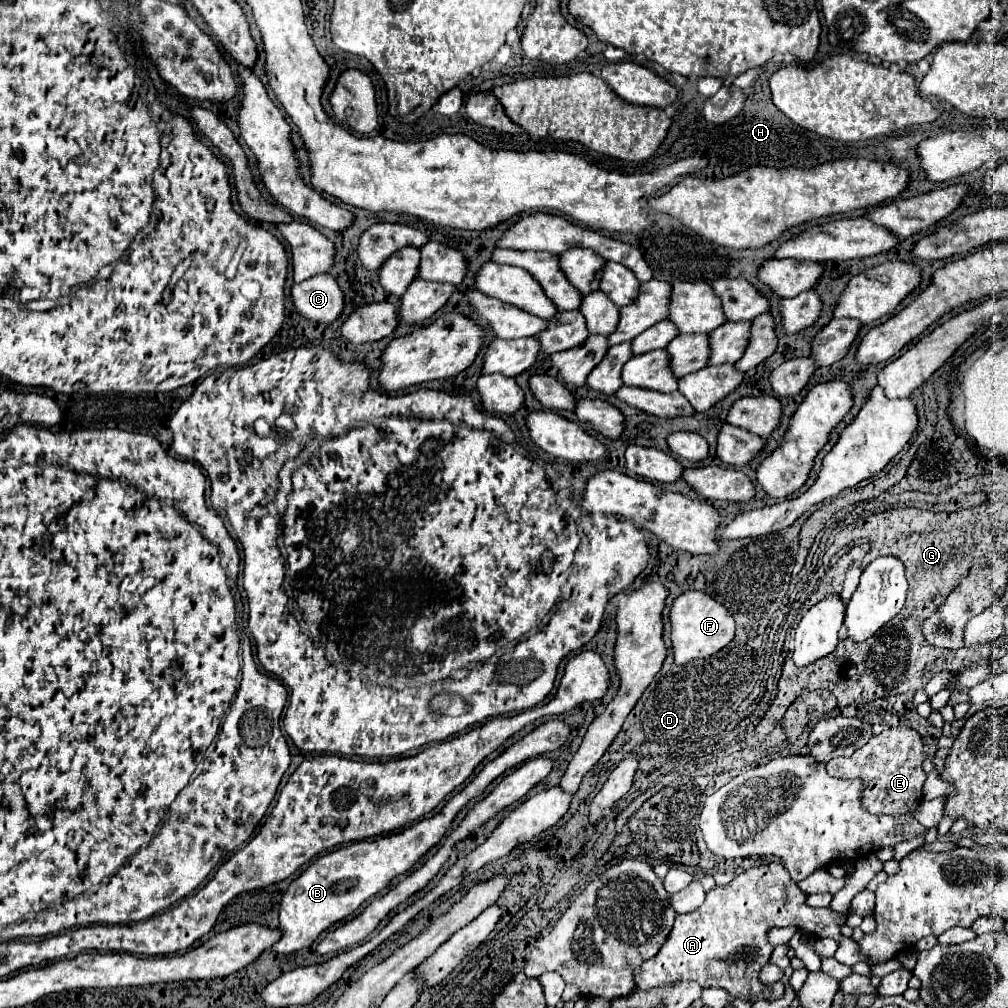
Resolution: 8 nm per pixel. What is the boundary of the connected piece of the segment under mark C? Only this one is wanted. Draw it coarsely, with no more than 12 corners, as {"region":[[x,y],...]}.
{"region":[[317,274],[291,286],[295,310],[333,322],[343,310],[335,278]]}

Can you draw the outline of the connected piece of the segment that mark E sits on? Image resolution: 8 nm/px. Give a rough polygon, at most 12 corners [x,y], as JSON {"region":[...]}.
{"region":[[887,728],[827,772],[863,778],[863,806],[903,814],[921,802],[925,746]]}

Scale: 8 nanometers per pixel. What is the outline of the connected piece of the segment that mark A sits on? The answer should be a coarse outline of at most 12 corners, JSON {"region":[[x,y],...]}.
{"region":[[781,862],[751,868],[675,918],[635,970],[637,990],[679,980],[757,1002],[767,930],[839,944],[849,912],[813,908]]}

